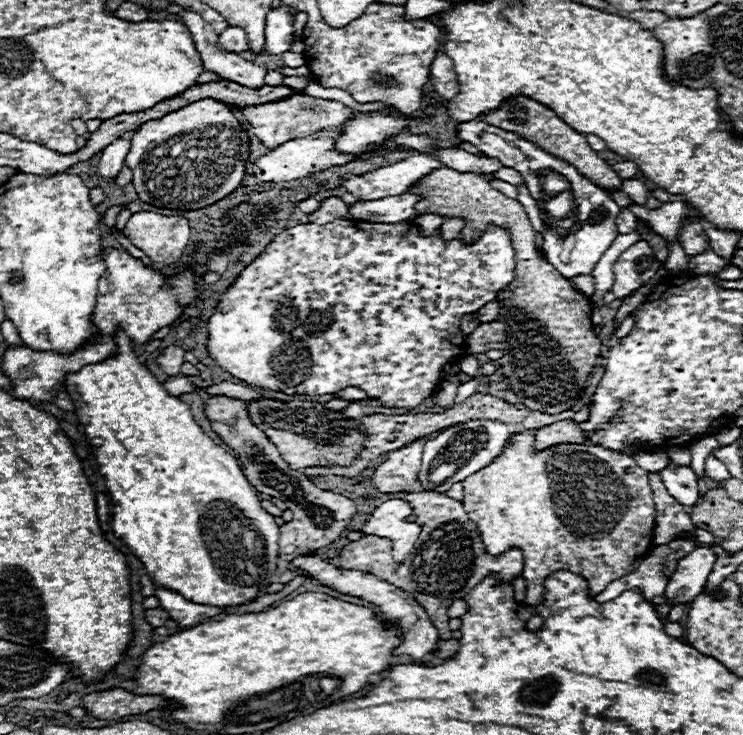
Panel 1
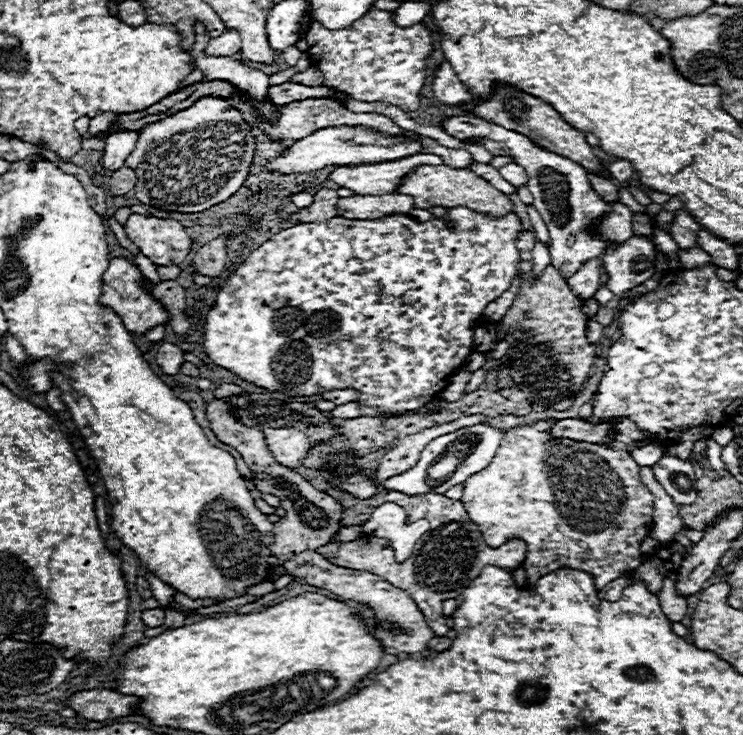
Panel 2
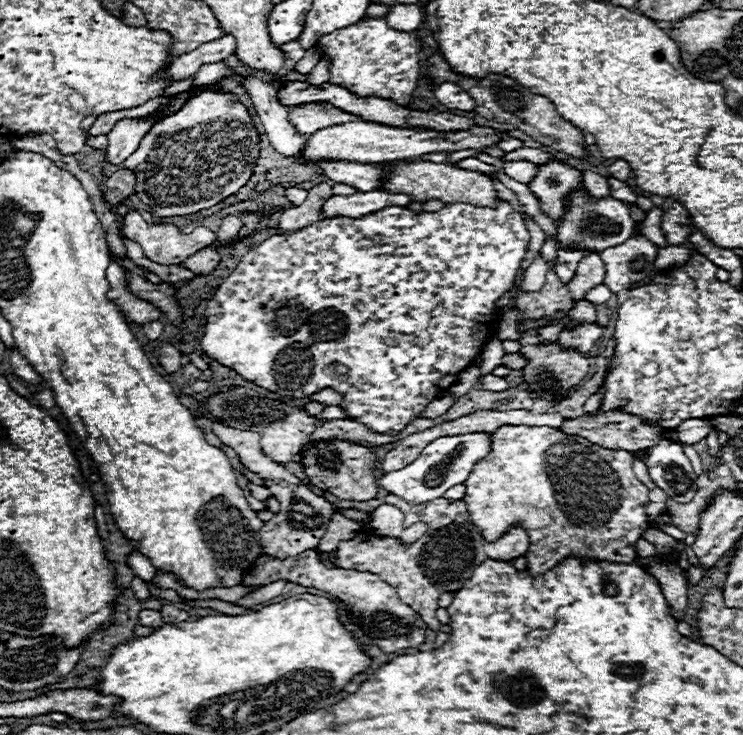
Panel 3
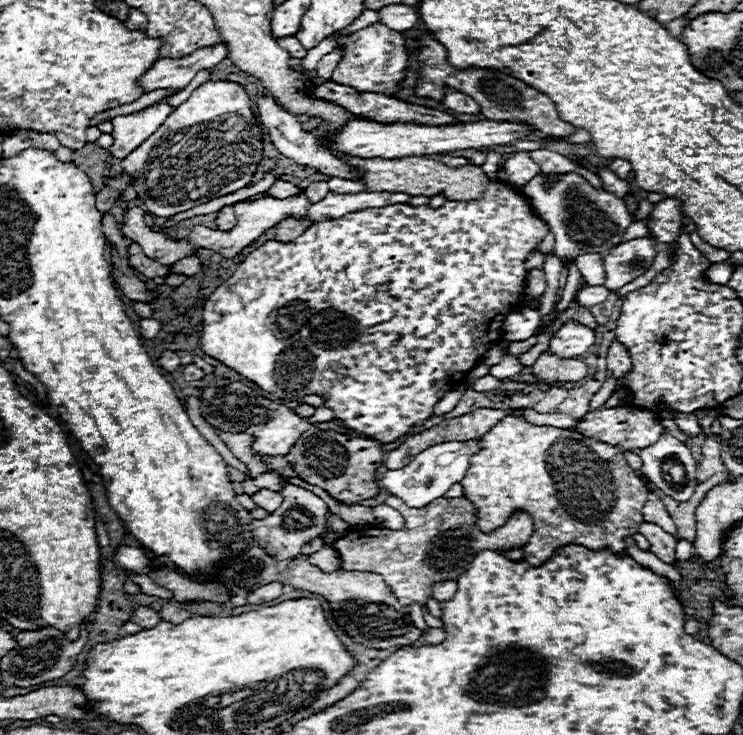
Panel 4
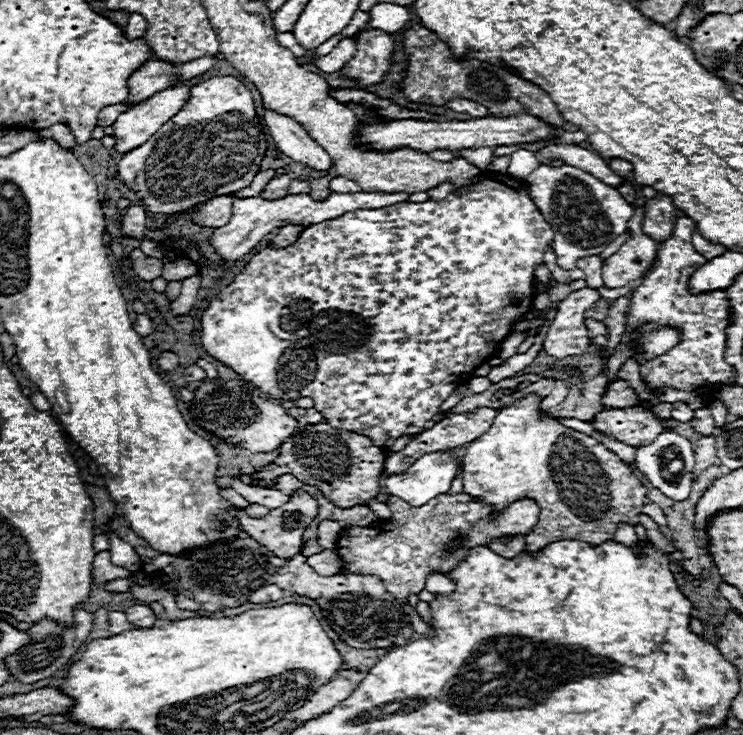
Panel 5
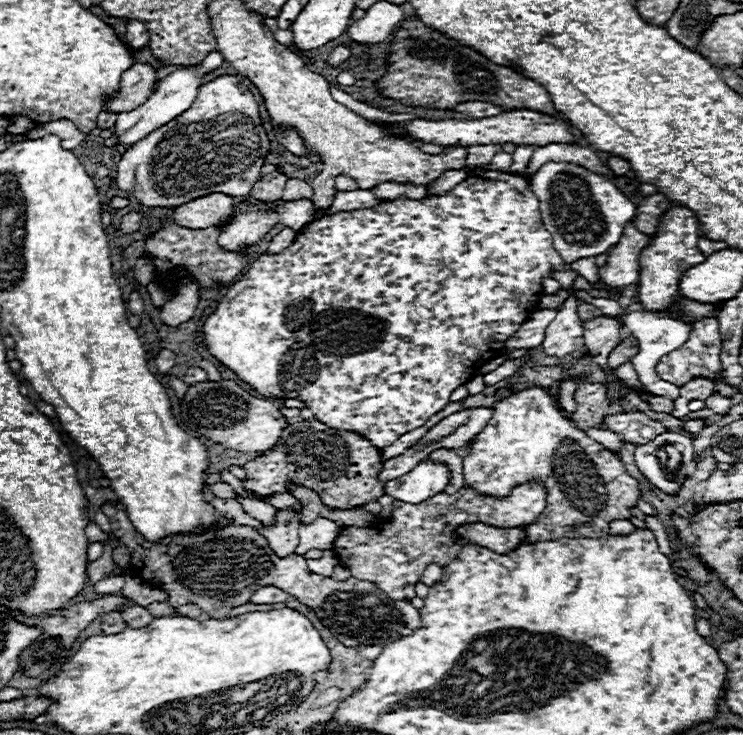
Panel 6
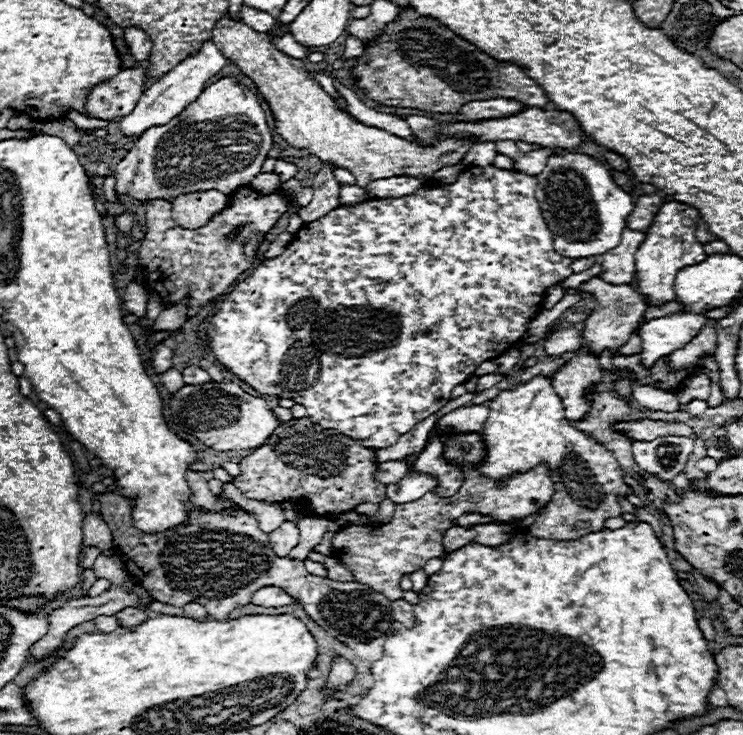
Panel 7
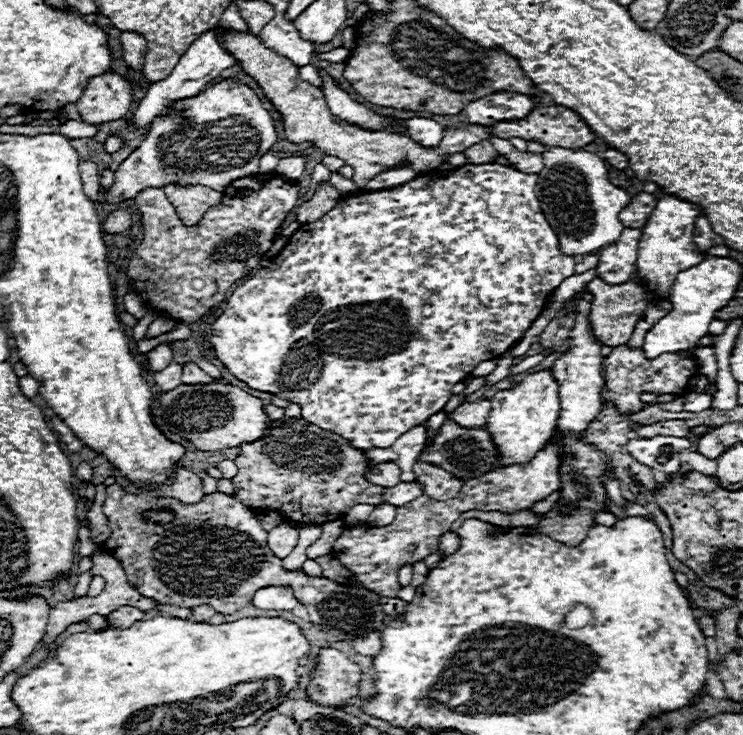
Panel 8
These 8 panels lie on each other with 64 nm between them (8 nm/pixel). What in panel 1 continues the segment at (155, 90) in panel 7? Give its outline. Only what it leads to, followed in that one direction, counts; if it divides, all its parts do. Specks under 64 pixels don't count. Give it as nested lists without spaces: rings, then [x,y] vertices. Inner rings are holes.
[[[116,138],[112,144],[108,144],[108,148],[104,148],[104,152],[100,154],[98,174],[104,180],[114,180],[120,168],[124,166],[124,158],[128,150],[130,150],[130,140],[124,140],[124,138]]]

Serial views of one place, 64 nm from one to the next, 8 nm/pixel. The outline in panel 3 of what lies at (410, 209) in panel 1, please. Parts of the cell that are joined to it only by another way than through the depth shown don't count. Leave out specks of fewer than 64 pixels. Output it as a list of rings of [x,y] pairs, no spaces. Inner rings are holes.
[[[356,192],[352,196],[332,196],[324,204],[324,216],[366,216],[370,212],[378,212],[382,208],[400,206],[408,208],[412,198],[408,194],[392,194],[392,192]]]

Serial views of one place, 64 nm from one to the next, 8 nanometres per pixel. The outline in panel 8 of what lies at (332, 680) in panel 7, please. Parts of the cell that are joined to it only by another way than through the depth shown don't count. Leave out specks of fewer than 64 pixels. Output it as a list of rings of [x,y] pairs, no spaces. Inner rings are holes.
[[[326,648],[320,652],[320,664],[312,674],[308,694],[316,704],[338,706],[358,694],[360,674],[362,670],[358,664],[342,652]]]

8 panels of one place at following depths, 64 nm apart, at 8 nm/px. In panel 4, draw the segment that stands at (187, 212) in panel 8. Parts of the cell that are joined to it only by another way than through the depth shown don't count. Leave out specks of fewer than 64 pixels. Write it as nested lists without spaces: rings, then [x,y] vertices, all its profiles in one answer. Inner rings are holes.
[[[224,206],[224,208],[218,212],[216,224],[218,224],[218,230],[232,230],[232,228],[236,226],[236,216],[234,216],[232,206]]]

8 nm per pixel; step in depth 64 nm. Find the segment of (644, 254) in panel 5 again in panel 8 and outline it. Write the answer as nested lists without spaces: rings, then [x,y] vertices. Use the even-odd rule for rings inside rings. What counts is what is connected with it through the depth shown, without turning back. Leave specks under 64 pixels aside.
[[[624,228],[620,240],[612,244],[612,248],[604,248],[604,252],[600,252],[600,262],[596,266],[598,278],[608,284],[624,284],[632,280],[636,274],[636,254],[640,240],[642,232]]]

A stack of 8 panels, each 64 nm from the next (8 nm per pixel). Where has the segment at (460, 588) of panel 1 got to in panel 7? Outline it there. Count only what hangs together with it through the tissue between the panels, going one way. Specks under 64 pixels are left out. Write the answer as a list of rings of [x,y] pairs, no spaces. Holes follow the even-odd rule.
[[[538,466],[526,474],[514,476],[508,484],[498,486],[490,478],[468,478],[460,490],[450,498],[440,498],[436,494],[424,496],[412,504],[396,504],[394,518],[388,524],[378,526],[346,526],[334,536],[332,554],[338,558],[356,578],[356,582],[368,584],[376,592],[382,592],[388,600],[400,600],[402,576],[410,576],[422,570],[430,558],[446,558],[448,552],[442,546],[444,532],[456,524],[464,514],[480,512],[498,522],[524,520],[546,506],[554,492],[554,484],[544,466]]]

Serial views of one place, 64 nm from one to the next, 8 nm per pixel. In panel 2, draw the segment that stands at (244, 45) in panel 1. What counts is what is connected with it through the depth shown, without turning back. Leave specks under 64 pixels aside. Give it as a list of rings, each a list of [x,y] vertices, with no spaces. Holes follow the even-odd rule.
[[[226,30],[224,34],[220,34],[218,38],[212,38],[206,52],[210,56],[232,56],[236,52],[240,52],[242,46],[242,38],[236,30]]]

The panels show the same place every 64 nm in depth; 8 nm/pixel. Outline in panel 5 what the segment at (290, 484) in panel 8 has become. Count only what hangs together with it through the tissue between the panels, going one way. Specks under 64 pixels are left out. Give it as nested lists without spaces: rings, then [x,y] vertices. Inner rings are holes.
[[[308,424],[300,426],[300,432],[280,448],[276,462],[270,468],[254,472],[254,480],[266,478],[274,480],[280,474],[294,474],[304,484],[312,484],[322,490],[322,494],[340,508],[350,508],[364,504],[380,494],[380,472],[384,468],[384,450],[374,446],[368,436],[354,432],[344,432],[330,428],[328,424]]]

